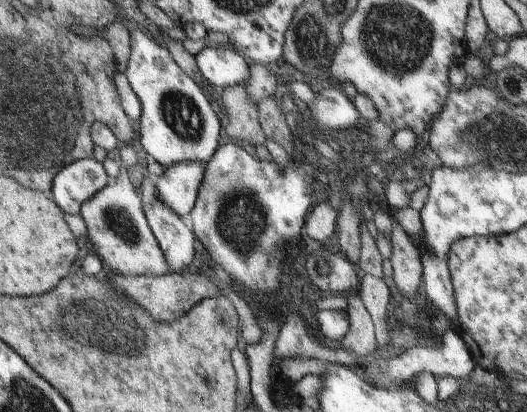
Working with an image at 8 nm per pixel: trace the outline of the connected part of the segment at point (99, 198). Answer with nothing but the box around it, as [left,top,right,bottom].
[80,145,169,276]

